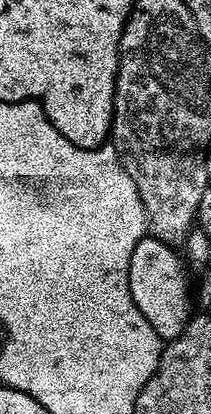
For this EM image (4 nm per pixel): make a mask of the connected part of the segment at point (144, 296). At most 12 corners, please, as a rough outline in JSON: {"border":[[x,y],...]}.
{"border":[[144,236],[130,255],[130,295],[165,342],[193,312],[171,244]]}

